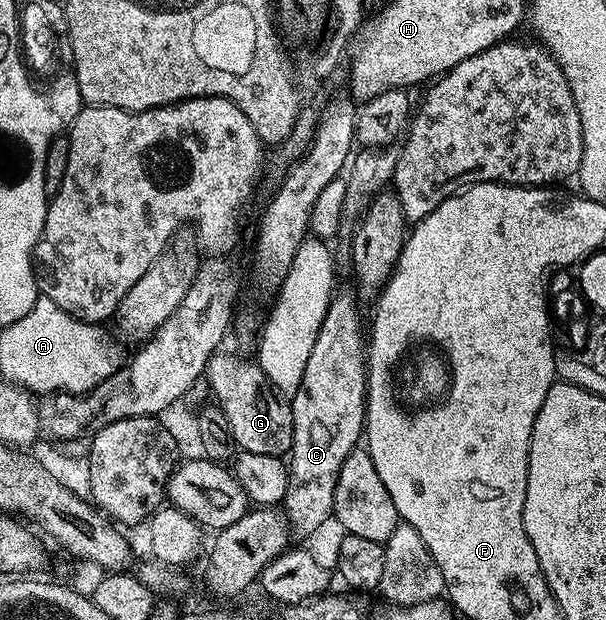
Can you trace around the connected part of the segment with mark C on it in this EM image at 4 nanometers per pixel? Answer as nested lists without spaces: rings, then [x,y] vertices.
[[[341,291],[331,298],[304,377],[290,399],[293,445],[288,457],[290,485],[282,507],[295,534],[310,535],[331,520],[339,471],[365,432],[368,359],[364,323],[362,327],[357,294]]]

